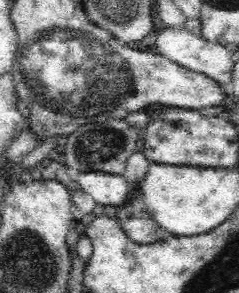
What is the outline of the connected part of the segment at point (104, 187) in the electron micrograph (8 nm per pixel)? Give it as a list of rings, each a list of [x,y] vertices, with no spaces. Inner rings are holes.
[[[99,171],[87,173],[71,172],[72,178],[81,190],[89,193],[95,202],[104,206],[119,207],[127,202],[133,190],[122,175],[107,174]]]

